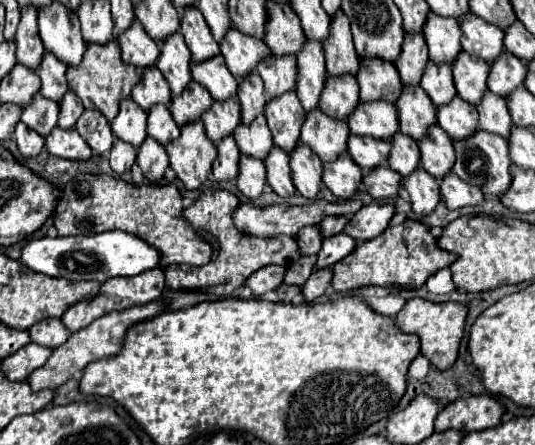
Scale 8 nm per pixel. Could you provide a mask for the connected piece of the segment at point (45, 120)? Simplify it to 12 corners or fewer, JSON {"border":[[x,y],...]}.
{"border":[[36,93],[22,121],[46,137],[58,123],[58,103]]}

